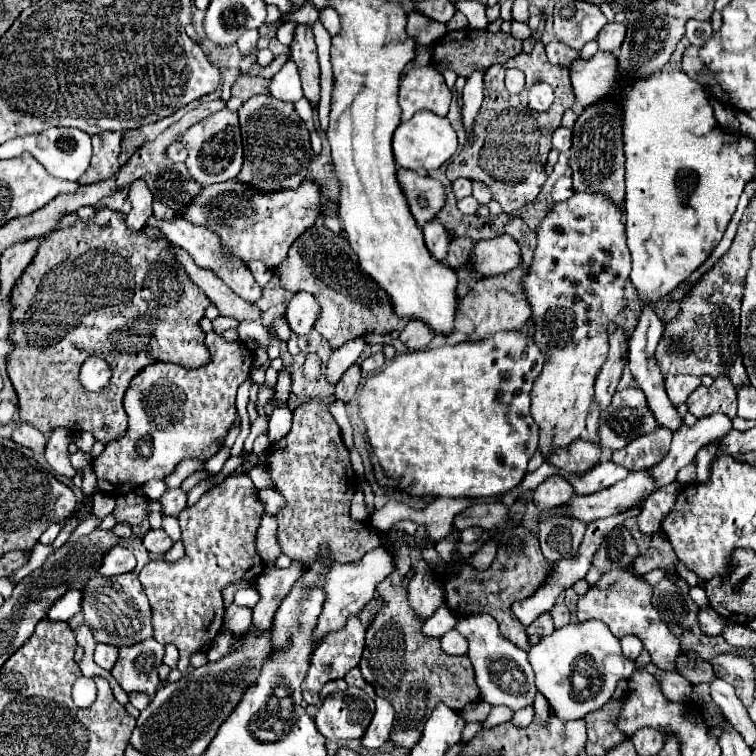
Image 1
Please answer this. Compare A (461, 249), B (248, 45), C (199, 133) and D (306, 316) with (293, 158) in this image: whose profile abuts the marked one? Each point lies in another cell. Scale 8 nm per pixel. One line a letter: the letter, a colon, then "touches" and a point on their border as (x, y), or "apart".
A: apart
B: apart
C: touches (241, 142)
D: apart

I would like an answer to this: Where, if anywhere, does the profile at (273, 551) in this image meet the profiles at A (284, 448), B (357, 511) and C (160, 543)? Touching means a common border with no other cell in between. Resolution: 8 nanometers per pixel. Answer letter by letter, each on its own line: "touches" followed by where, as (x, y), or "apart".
A: touches (276, 535)
B: apart
C: apart

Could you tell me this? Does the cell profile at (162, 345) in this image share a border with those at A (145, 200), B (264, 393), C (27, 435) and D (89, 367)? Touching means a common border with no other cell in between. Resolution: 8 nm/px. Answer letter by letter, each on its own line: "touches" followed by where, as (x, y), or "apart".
A: touches (130, 228)
B: apart
C: touches (33, 426)
D: touches (83, 363)

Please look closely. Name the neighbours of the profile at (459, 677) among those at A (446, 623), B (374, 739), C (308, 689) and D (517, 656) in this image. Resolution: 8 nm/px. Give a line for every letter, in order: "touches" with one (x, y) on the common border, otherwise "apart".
A: touches (425, 635)
B: touches (394, 711)
C: touches (363, 647)
D: touches (474, 676)

